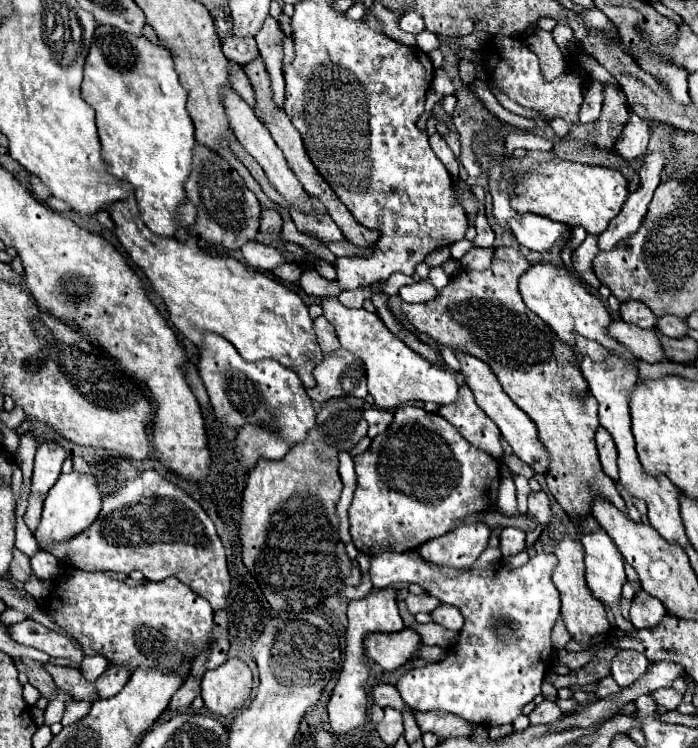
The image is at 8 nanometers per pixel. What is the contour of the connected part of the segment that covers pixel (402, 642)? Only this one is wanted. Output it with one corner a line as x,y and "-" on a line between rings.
404,628
392,634
374,632
364,640
364,654
384,670
396,670
414,654
420,644
422,640
412,628

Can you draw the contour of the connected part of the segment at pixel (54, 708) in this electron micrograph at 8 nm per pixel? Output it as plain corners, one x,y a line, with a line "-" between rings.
58,692
56,700
52,700
44,712
44,724
52,726
54,722
60,722
62,714
64,714
64,704
68,702
68,694
66,692

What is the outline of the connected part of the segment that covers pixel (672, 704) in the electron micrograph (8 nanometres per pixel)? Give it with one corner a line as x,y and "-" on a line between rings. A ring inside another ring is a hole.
660,688
660,692
652,692
652,698
666,710
676,710
676,706
682,702
682,694
678,694
674,688

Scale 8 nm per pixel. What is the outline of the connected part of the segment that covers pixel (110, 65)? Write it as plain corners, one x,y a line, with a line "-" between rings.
98,26
94,30
92,46
84,64
84,80
80,88
82,98
94,108
98,136
102,144
102,160
106,170
132,184
138,212
142,222
158,236
174,236
176,222
174,212
180,202
186,198
184,182
188,172
192,170
192,148
194,140
194,124
186,112
186,94
178,82
172,54
146,40
144,36
132,36
128,32
120,32
112,26

